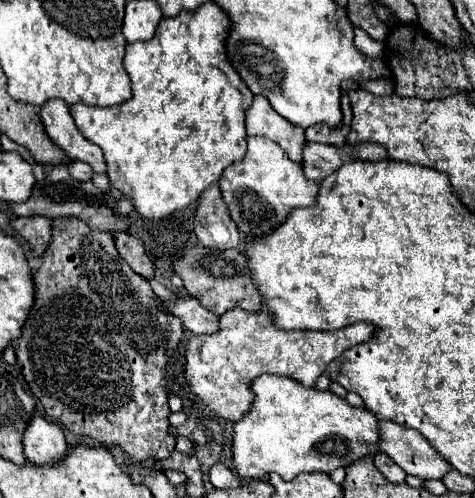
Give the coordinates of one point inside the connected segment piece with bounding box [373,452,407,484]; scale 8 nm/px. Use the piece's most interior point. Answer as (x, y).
(385, 465)

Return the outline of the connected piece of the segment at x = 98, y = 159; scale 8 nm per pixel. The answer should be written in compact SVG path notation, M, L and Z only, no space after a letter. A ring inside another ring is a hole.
M47 100L47 104L39 110L39 116L51 142L57 144L71 160L87 162L95 172L105 172L101 148L83 138L63 100Z

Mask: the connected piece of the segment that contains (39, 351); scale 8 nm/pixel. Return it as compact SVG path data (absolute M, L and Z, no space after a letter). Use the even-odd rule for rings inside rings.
M71 216L71 220L51 218L51 234L51 244L41 256L43 264L33 274L33 308L21 336L11 342L31 392L43 404L47 418L101 444L121 446L131 462L169 458L175 450L175 436L169 436L167 416L171 410L167 406L165 366L181 340L181 320L161 308L143 276L131 272L109 232L87 228L83 220Z

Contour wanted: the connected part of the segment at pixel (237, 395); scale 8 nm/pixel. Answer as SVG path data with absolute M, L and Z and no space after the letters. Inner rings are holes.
M239 308L219 316L219 328L213 336L193 334L185 346L185 380L193 394L217 416L237 422L251 406L249 384L259 374L277 374L295 378L303 386L313 386L325 366L343 354L343 350L369 340L373 326L357 322L331 332L313 330L279 330L267 312L245 312Z

